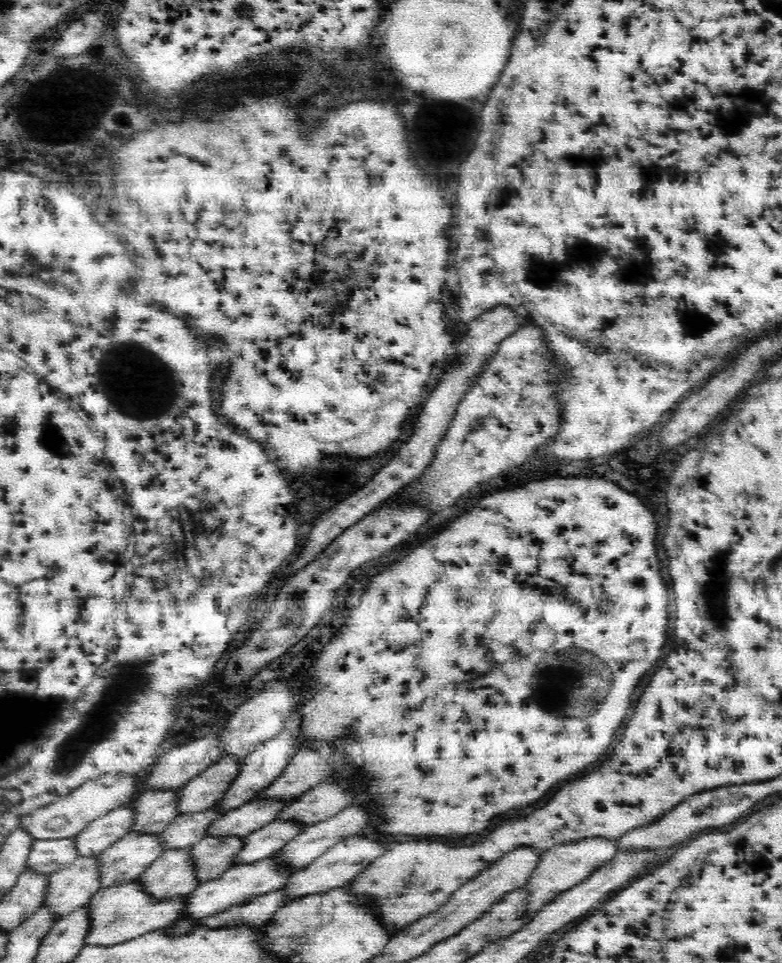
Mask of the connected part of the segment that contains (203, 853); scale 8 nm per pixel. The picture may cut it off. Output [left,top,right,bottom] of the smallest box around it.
[190,835,242,883]

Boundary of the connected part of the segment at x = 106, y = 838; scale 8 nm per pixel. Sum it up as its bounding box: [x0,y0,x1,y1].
[76,805,134,857]

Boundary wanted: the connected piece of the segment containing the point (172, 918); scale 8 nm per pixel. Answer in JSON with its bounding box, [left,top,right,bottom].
[86,880,185,946]

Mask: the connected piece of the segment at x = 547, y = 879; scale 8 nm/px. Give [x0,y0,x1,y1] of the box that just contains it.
[524,837,618,917]

